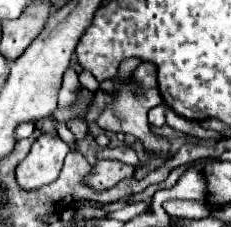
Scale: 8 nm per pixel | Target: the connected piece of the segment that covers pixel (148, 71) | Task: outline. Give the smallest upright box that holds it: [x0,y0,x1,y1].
[133,62,157,88]

